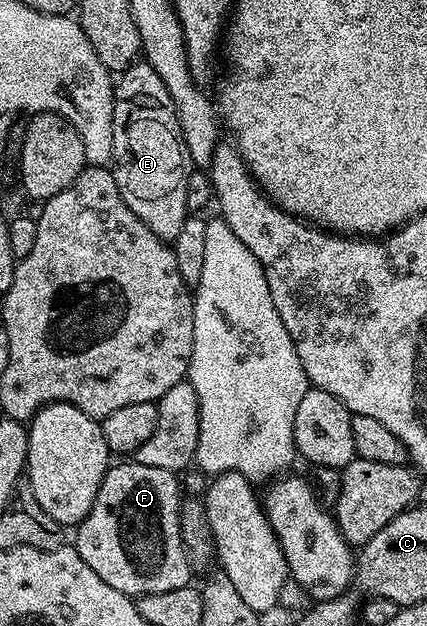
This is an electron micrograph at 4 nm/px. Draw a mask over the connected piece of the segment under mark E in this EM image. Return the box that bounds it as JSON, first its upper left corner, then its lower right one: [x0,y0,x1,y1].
[109,59,193,243]

